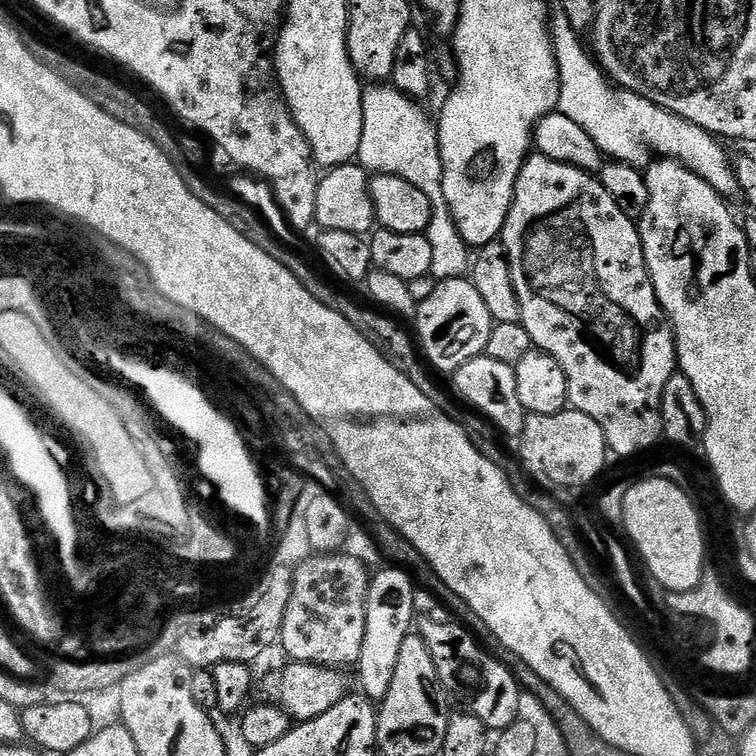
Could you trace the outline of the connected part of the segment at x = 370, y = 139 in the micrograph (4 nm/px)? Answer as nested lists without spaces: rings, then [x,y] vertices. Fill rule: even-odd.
[[[368,86],[364,88],[362,98],[362,142],[358,163],[365,172],[381,176],[397,176],[406,178],[410,186],[418,186],[422,194],[432,203],[433,213],[448,212],[448,203],[442,190],[442,154],[440,153],[440,133],[437,125],[428,121],[428,116],[419,108],[413,97],[402,94],[391,86]]]

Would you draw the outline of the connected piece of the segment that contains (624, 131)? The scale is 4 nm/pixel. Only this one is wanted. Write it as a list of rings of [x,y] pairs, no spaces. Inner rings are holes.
[[[553,19],[550,31],[553,35],[552,49],[556,51],[556,65],[560,75],[558,110],[566,114],[566,118],[570,118],[577,126],[582,126],[582,130],[586,130],[586,134],[594,138],[605,157],[621,160],[624,164],[644,166],[655,154],[660,158],[677,160],[679,164],[698,174],[698,178],[708,182],[719,196],[732,198],[732,195],[740,192],[733,161],[730,156],[728,160],[727,154],[724,153],[725,145],[717,137],[694,126],[694,122],[686,122],[686,118],[668,112],[662,106],[638,94],[612,87],[590,55],[589,49],[585,45],[585,49],[580,45],[581,37],[568,20]]]

